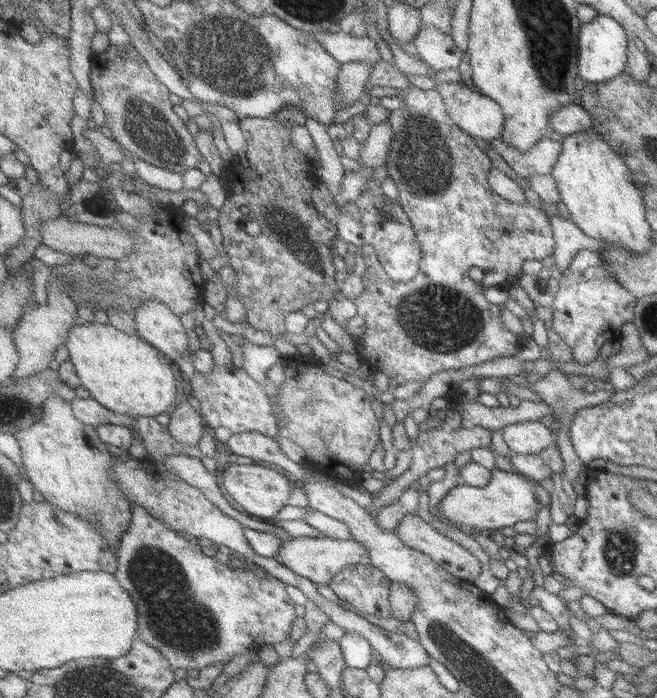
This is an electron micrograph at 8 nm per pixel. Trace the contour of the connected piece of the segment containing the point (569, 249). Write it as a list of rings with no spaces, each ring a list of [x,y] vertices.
[[[559,215],[550,216],[550,219],[553,237],[555,237],[555,250],[552,257],[555,260],[555,266],[561,270],[561,273],[567,271],[581,250],[599,253],[601,250],[611,247],[607,243],[587,236],[571,218],[563,218]]]

